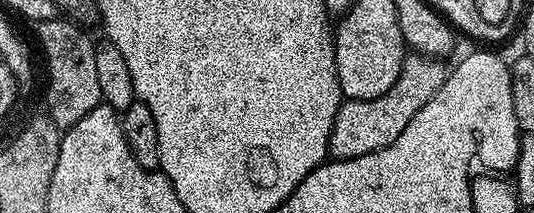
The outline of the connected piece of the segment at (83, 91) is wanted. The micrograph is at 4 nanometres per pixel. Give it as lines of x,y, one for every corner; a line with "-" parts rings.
54,18
45,20
45,27
41,28
41,37
38,41
45,41
45,48
49,51
49,60
52,65
53,83
50,99
52,100
53,116
56,119
53,123
59,126
75,126
83,114
91,114
95,106
103,103
101,91
99,90
99,77
95,75
95,40
88,36
84,27
78,26
68,18

